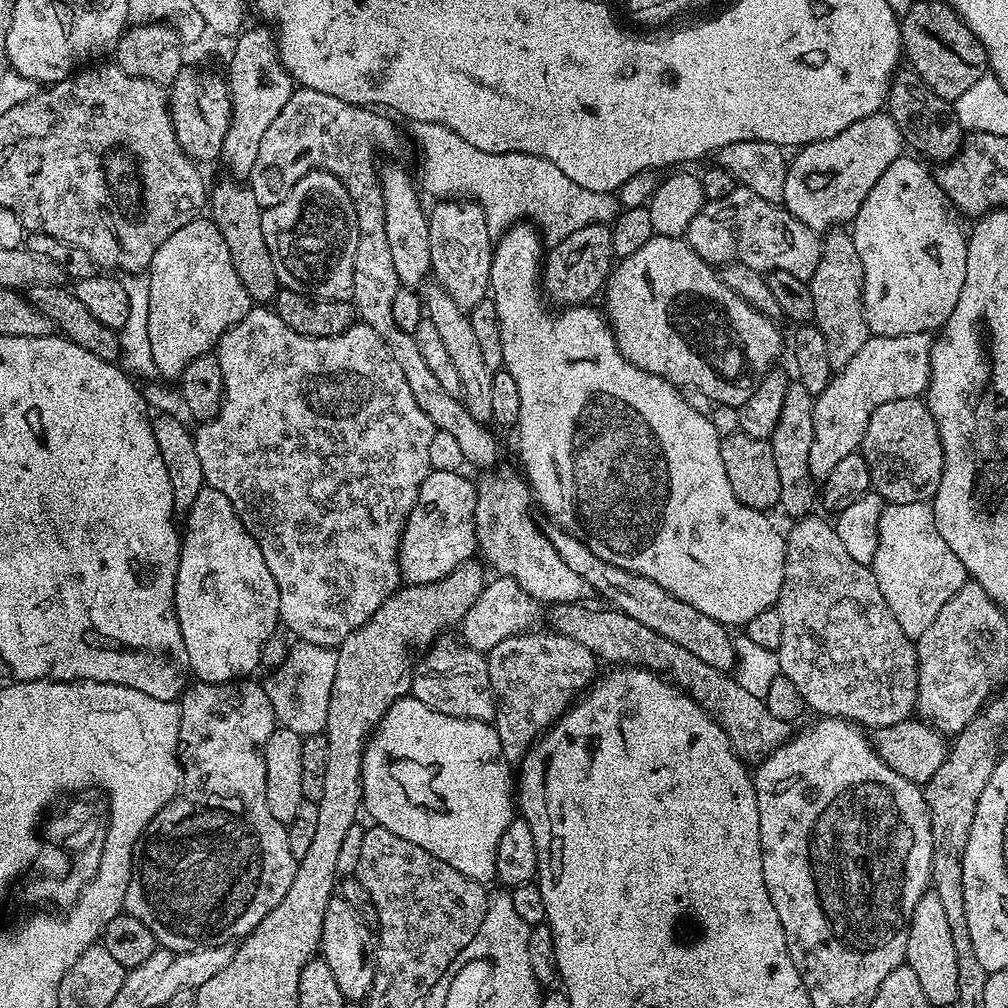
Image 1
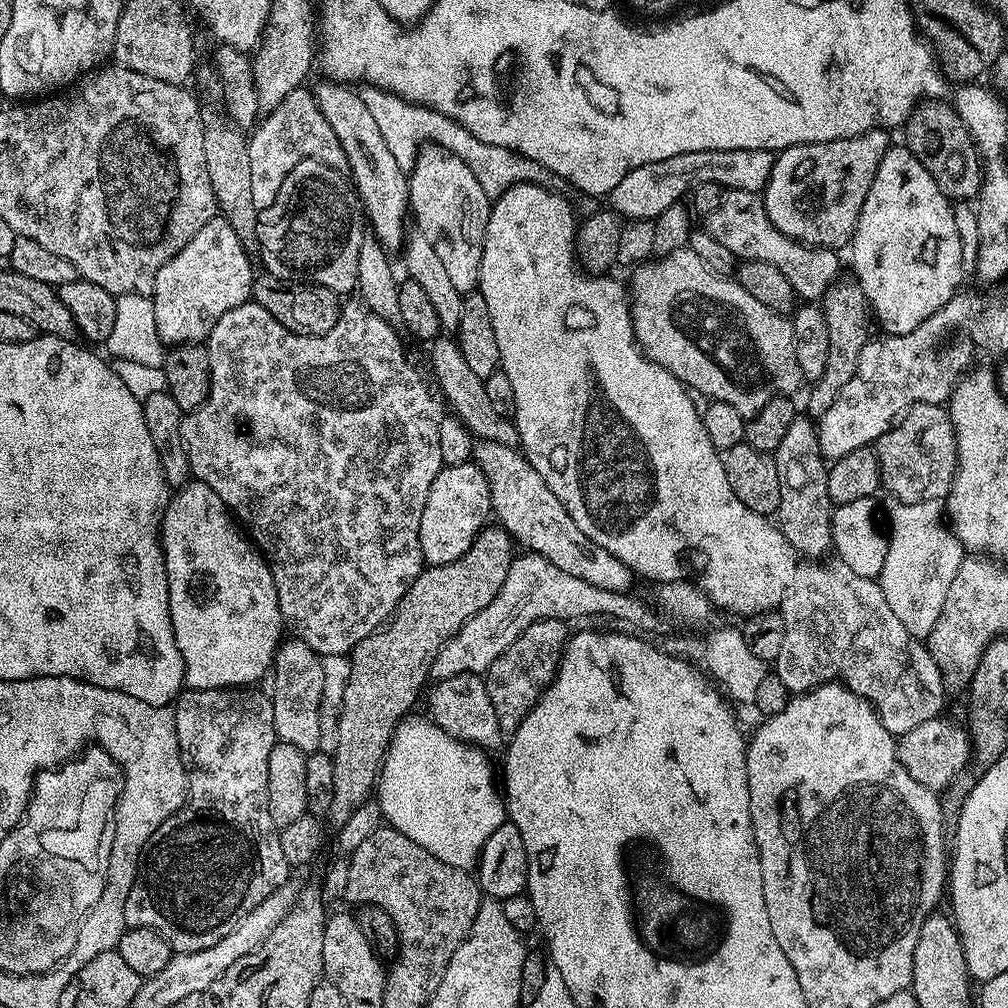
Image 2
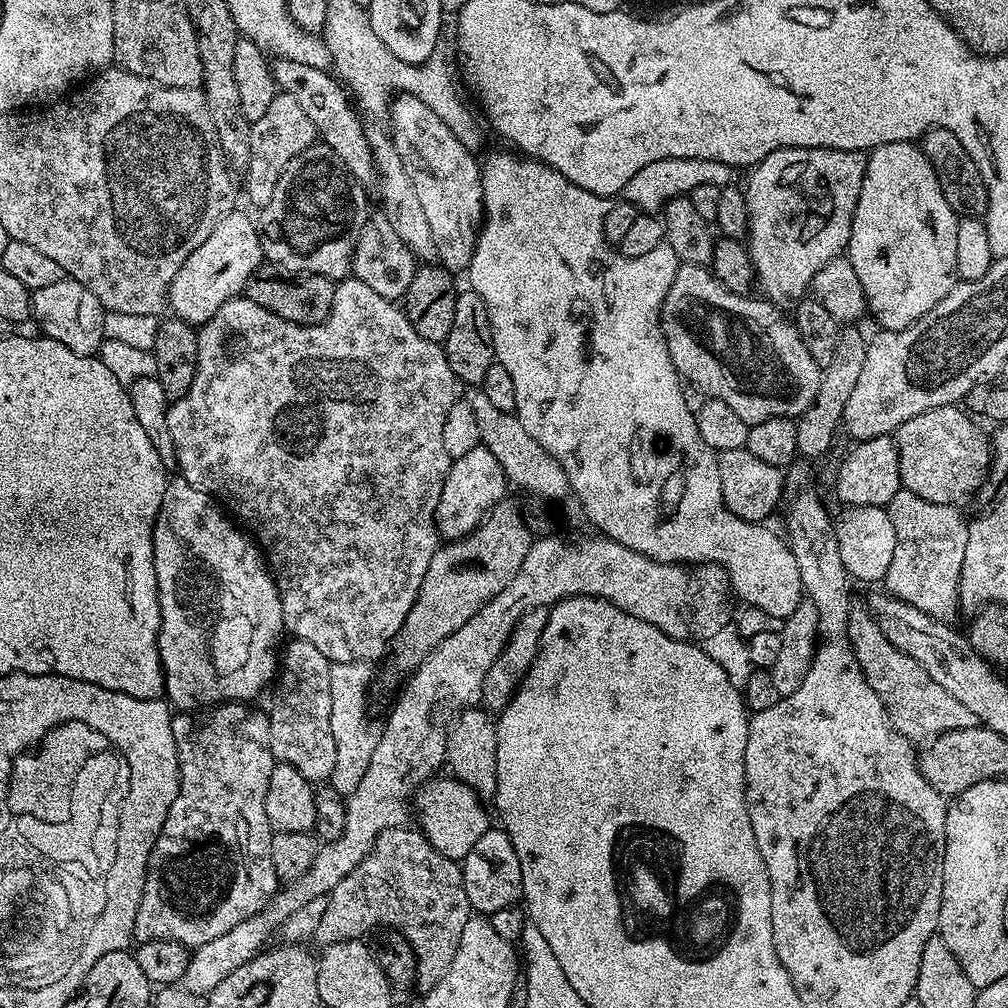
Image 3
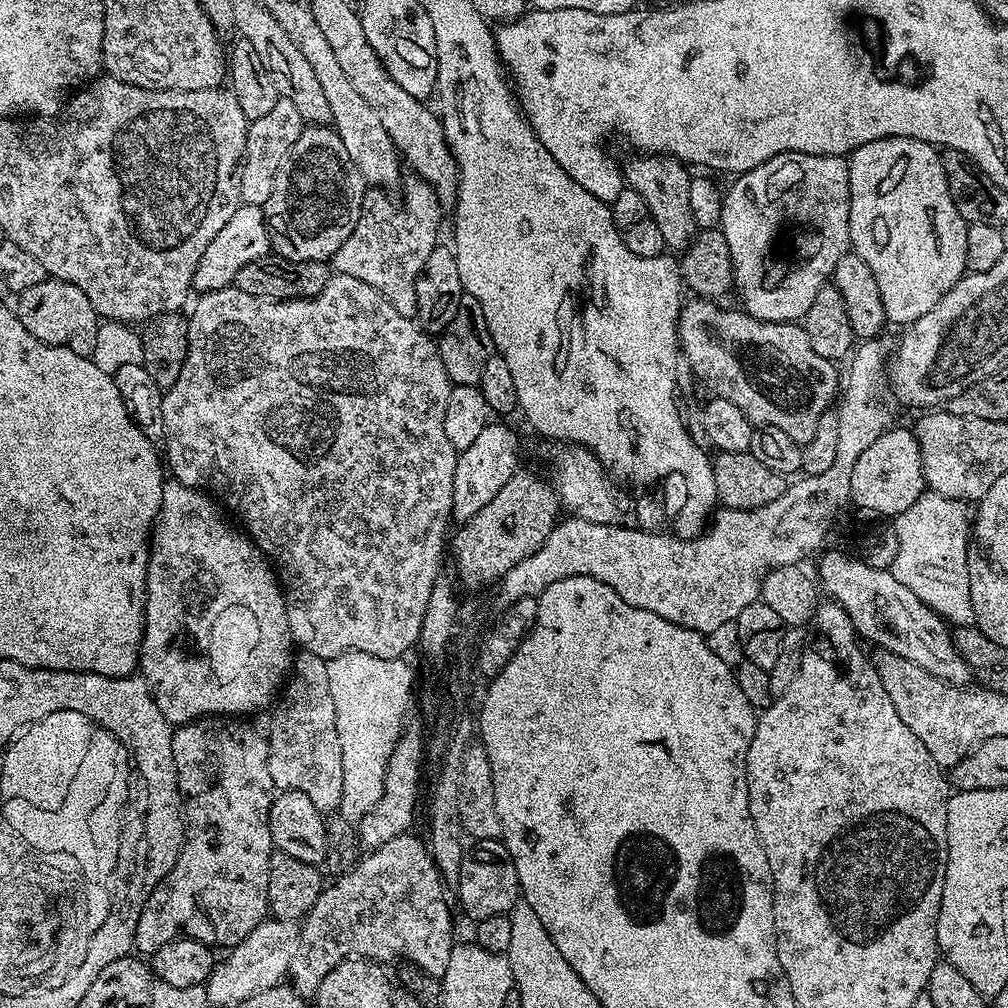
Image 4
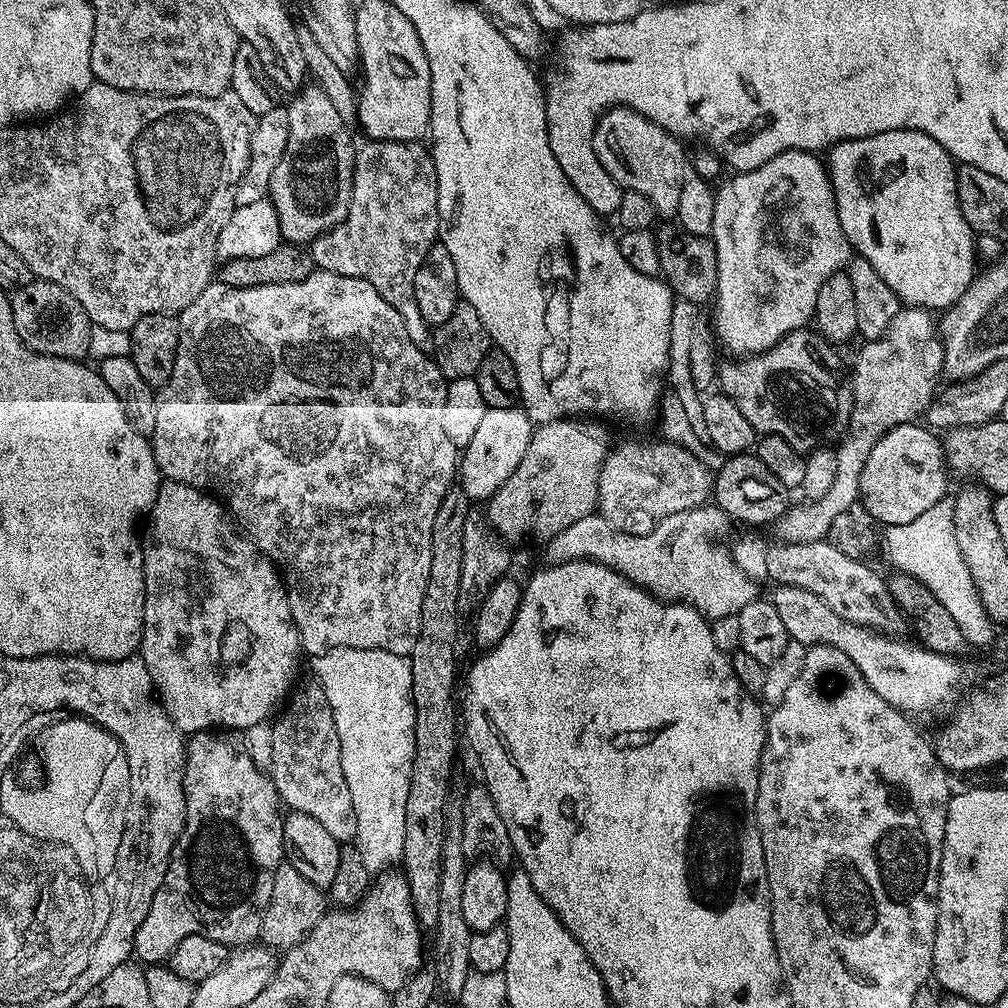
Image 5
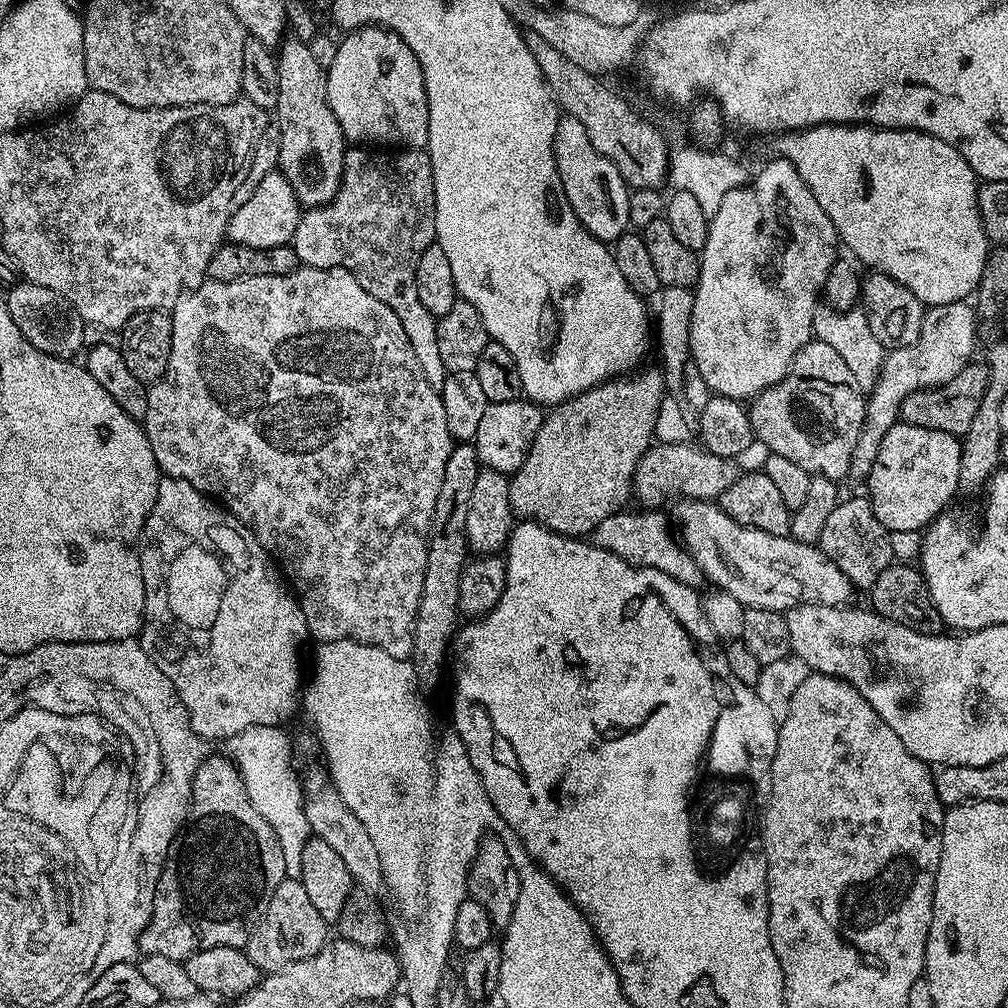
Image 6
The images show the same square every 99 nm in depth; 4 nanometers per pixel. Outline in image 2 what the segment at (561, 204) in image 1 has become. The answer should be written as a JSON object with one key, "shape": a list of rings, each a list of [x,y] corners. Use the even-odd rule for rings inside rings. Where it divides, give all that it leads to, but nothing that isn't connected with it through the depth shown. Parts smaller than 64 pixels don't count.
{"shape":[[[364,86],[359,89],[362,102],[366,102],[366,107],[374,118],[374,123],[378,125],[378,130],[382,133],[382,138],[386,141],[386,146],[390,154],[394,154],[394,159],[402,170],[411,173],[412,167],[416,165],[416,154],[421,147],[427,143],[437,144],[446,150],[450,150],[458,158],[462,158],[474,170],[474,178],[486,190],[490,198],[502,195],[505,190],[515,184],[543,184],[547,185],[550,180],[550,173],[547,168],[542,167],[538,162],[526,158],[509,148],[502,146],[490,146],[490,142],[482,142],[446,114],[442,114],[433,108],[425,108],[422,104],[411,104],[408,100],[396,96],[393,92],[387,92],[385,88],[375,86]]]}

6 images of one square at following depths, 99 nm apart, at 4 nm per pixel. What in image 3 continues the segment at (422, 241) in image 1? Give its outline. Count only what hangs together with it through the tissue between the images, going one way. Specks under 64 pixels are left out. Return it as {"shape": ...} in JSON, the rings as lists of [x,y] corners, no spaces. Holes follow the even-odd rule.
{"shape":[[[277,59],[271,65],[272,76],[276,79],[277,89],[289,92],[298,98],[298,106],[306,110],[306,118],[314,122],[316,135],[343,162],[348,173],[361,184],[371,185],[377,179],[376,163],[372,161],[372,151],[368,145],[365,125],[360,125],[357,109],[345,89],[323,68],[306,66],[302,62]]]}

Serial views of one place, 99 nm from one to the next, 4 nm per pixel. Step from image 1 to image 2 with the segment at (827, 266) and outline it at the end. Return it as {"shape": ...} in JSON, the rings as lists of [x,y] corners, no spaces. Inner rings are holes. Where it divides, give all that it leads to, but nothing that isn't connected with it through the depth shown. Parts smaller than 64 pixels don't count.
{"shape":[[[837,279],[836,283],[824,295],[822,307],[826,318],[826,334],[830,334],[830,350],[826,354],[826,370],[822,370],[822,378],[811,385],[808,392],[807,415],[819,418],[830,410],[834,398],[842,394],[842,386],[854,378],[858,370],[858,362],[862,354],[862,346],[866,346],[870,339],[868,320],[870,324],[870,309],[868,300],[864,297],[862,286],[855,279]]]}

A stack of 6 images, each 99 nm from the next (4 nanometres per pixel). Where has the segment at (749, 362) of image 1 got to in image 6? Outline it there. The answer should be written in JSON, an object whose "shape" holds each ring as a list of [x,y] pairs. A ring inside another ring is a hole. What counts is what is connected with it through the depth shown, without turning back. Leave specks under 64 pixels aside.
{"shape":[[[813,338],[792,360],[787,376],[783,376],[777,384],[766,391],[753,396],[747,405],[748,417],[752,423],[753,437],[766,442],[769,453],[773,456],[790,458],[802,470],[819,474],[835,480],[843,481],[848,475],[854,450],[858,446],[858,438],[862,434],[864,414],[866,411],[866,392],[854,380],[841,355],[834,352],[826,342]]]}

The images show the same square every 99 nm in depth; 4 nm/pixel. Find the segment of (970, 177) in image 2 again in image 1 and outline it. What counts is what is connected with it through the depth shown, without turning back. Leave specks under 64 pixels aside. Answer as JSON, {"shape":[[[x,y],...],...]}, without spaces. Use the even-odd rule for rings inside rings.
{"shape":[[[904,66],[892,77],[892,89],[888,91],[886,111],[898,122],[898,130],[902,130],[904,143],[915,150],[925,161],[947,162],[957,155],[960,145],[964,143],[965,131],[960,127],[953,105],[949,101],[938,98],[922,78],[911,68]]]}

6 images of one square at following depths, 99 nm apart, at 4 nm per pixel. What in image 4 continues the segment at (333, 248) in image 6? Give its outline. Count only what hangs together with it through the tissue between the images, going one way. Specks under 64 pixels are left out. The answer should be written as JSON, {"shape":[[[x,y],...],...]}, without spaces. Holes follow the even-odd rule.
{"shape":[[[415,174],[409,177],[402,184],[404,201],[400,208],[385,189],[372,186],[365,191],[358,226],[354,226],[354,234],[338,246],[330,264],[339,275],[358,278],[358,282],[374,286],[398,314],[412,318],[416,315],[416,279],[422,262],[426,262],[430,250],[438,246],[436,227],[440,224],[442,205],[436,191],[423,178]]]}

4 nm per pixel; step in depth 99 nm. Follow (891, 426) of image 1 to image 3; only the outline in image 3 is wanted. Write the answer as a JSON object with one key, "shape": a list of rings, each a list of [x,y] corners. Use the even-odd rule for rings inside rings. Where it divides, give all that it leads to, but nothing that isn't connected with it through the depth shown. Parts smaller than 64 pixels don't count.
{"shape":[[[947,404],[926,410],[910,422],[902,422],[894,433],[903,491],[918,494],[926,502],[959,505],[980,488],[990,472],[992,446],[989,437],[963,407]]]}

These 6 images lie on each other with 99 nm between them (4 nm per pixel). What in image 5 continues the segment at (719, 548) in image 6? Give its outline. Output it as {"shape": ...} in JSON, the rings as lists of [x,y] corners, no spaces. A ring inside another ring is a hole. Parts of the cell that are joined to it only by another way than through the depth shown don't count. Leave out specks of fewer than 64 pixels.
{"shape":[[[744,536],[736,545],[731,545],[732,560],[754,581],[773,580],[771,583],[776,586],[798,586],[818,594],[818,598],[822,598],[822,602],[826,602],[834,614],[846,618],[846,622],[866,626],[874,632],[903,633],[900,631],[906,628],[906,617],[894,602],[887,579],[883,575],[880,577],[868,562],[850,558],[850,554],[842,554],[842,550],[828,543],[827,539],[801,544],[772,540]]]}

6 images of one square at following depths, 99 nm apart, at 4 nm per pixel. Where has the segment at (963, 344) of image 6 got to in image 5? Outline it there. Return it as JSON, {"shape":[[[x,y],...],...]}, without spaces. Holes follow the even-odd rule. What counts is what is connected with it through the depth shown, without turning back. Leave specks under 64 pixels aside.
{"shape":[[[901,307],[899,314],[883,336],[861,343],[856,365],[851,365],[852,413],[848,430],[835,449],[838,471],[834,486],[822,494],[820,500],[793,503],[788,511],[775,521],[775,535],[790,544],[814,542],[827,537],[830,526],[846,506],[860,498],[862,466],[870,450],[894,426],[913,423],[923,417],[938,391],[936,375],[944,371],[944,342],[938,331],[938,320],[929,309]]]}

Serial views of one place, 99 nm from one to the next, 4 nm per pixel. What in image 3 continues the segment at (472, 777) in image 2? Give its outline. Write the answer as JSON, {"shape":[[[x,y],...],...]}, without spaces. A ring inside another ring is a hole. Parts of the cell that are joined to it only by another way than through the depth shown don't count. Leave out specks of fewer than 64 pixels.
{"shape":[[[433,778],[417,791],[414,797],[414,816],[420,819],[419,831],[423,832],[425,838],[434,846],[434,850],[441,852],[446,858],[460,862],[474,842],[482,838],[482,834],[488,831],[490,821],[485,801],[477,796],[475,790],[466,786],[463,781],[455,778],[440,780]]]}

